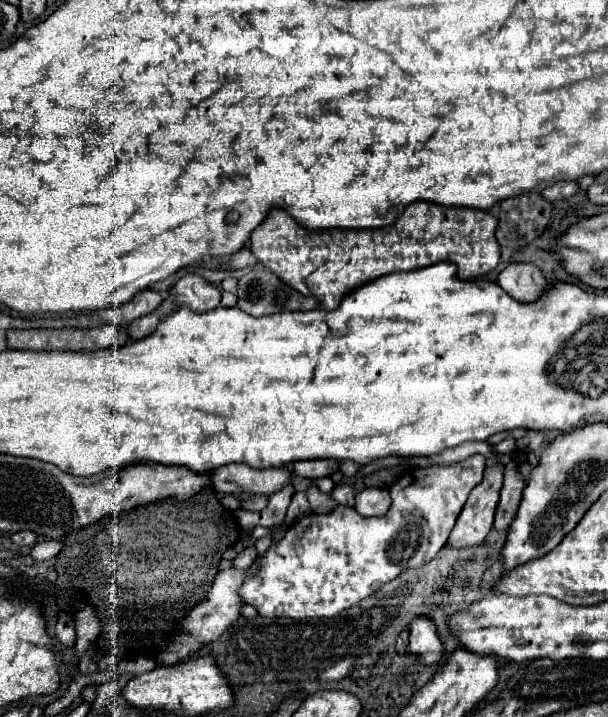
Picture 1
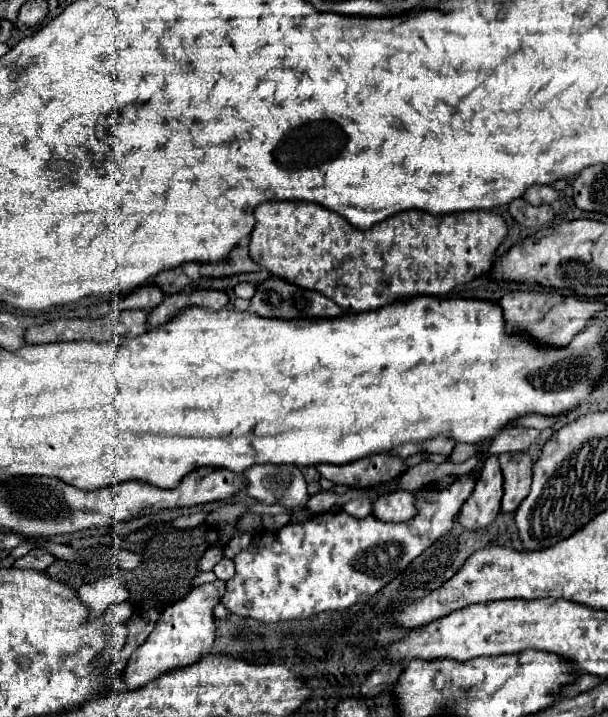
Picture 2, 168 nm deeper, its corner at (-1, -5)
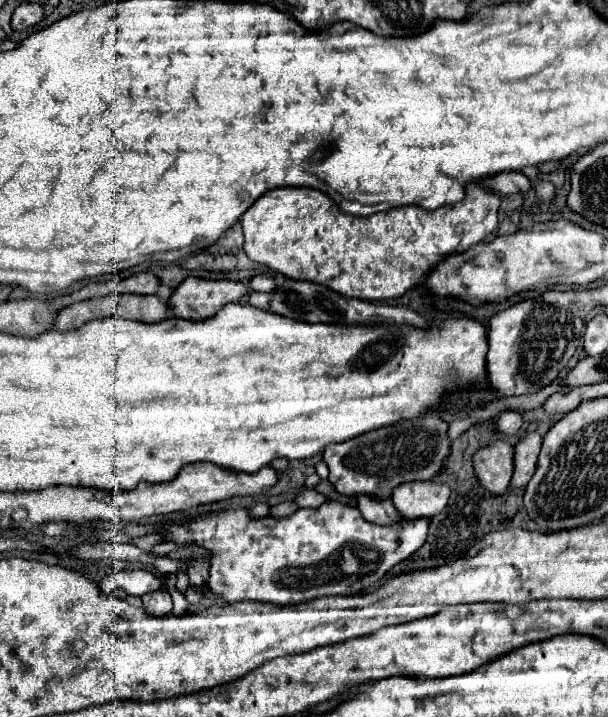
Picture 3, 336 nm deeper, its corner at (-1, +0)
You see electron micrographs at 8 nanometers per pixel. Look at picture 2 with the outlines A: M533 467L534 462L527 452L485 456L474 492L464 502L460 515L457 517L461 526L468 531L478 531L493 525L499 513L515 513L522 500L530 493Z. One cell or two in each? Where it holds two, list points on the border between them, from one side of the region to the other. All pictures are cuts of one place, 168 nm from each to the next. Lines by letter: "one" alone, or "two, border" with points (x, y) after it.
A: two, border (499, 455), (498, 463), (502, 474), (501, 512)

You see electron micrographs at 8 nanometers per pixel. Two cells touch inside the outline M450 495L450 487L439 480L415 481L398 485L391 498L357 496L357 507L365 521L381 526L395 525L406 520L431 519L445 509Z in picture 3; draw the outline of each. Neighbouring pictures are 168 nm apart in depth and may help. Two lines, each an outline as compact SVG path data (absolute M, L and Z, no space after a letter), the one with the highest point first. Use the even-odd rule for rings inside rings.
M439 480L401 483L391 501L406 520L431 519L448 504L451 489Z
M368 495L357 496L357 507L365 521L376 525L387 526L405 522L406 517L400 516L391 498L376 498Z

